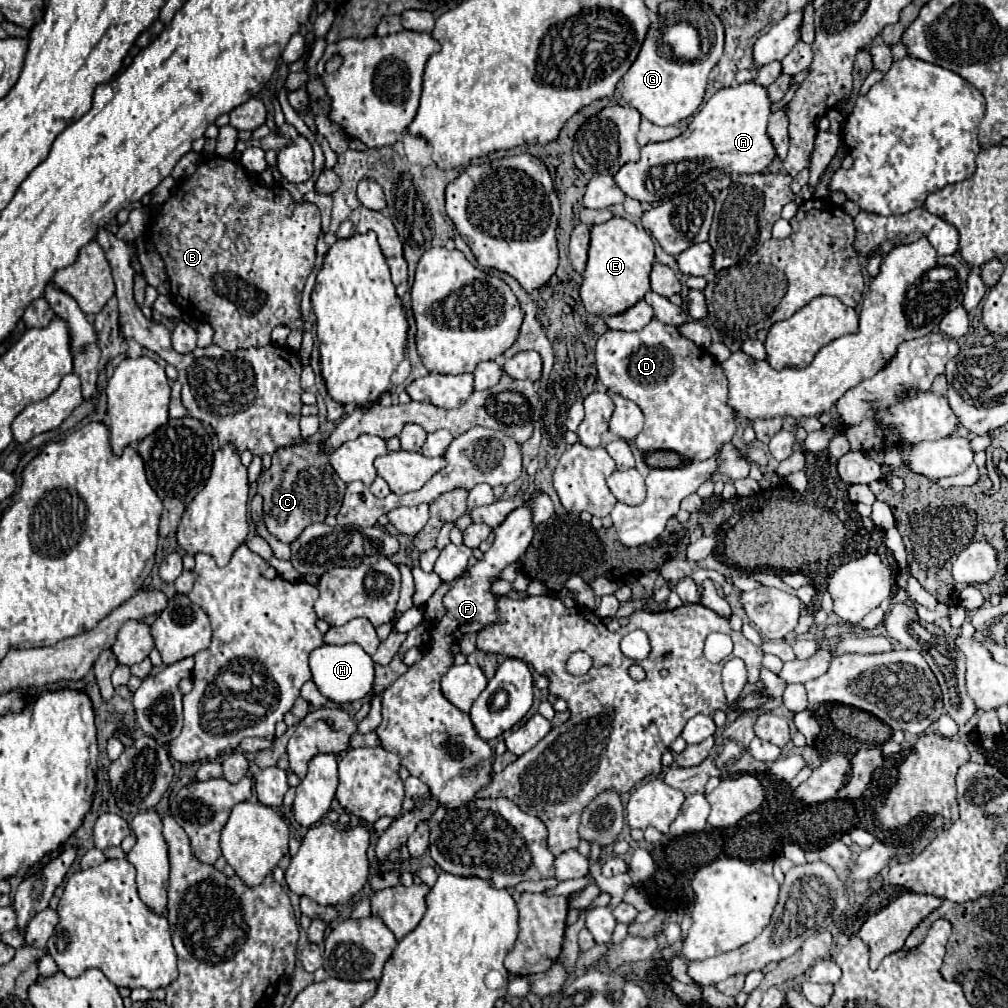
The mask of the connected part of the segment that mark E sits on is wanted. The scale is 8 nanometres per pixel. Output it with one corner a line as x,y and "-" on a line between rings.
613,217
603,225
593,225
589,261
579,289
585,311
599,317
613,317
637,305
651,291
649,275
653,259
655,247
651,235
647,235
643,229
637,229
631,221

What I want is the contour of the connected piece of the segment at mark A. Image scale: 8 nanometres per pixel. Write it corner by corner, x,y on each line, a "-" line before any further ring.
755,81
719,89
703,109
695,113
687,131
677,139
641,147
641,159
637,163
625,163
613,179
627,197
641,203
655,203
673,195
713,167
719,167
725,173
765,171
775,159
775,147
767,135
771,105
767,87
757,85

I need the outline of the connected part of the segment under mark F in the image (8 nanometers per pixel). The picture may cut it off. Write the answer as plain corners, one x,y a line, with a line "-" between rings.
519,507
509,513
505,523
495,529
495,543
483,559
467,569
463,577
443,597
445,615
431,623
429,641
423,659
417,661
403,673
397,681
383,691
383,721
377,727
381,747
393,751
401,757
401,765
431,789
431,795
439,805
447,809
461,807
469,803
475,793
485,787
491,779
491,747
473,731
473,723
467,713
459,711
443,693
441,677
453,665
455,655
451,653
453,645
459,645
461,639
469,633
479,633
489,625
499,625
501,617
497,611
497,595
491,591
491,585
499,581
501,571
519,561
533,539
531,511

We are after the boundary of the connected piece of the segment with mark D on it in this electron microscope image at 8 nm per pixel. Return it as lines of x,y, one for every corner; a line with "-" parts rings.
653,319
645,329
633,333
609,329
597,339
595,359
601,383
611,393
617,393
641,407
645,415
645,429
637,435
635,445
643,453
667,449
689,461
703,461
713,457
725,443
731,443
735,435
735,411
727,403
727,377
723,367
711,353
683,337
677,327

